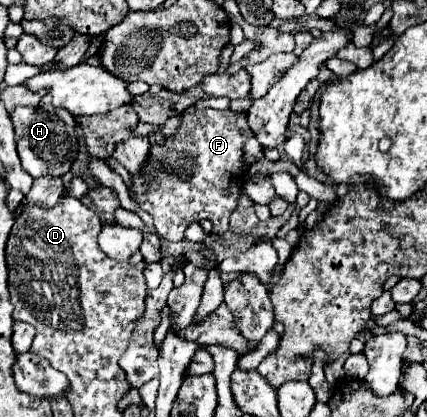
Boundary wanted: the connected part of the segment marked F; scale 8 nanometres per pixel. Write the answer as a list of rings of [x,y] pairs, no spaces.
[[[190,106],[184,111],[180,131],[166,141],[166,151],[158,145],[152,145],[150,163],[144,175],[134,175],[134,199],[138,205],[154,217],[156,233],[168,241],[180,241],[186,227],[194,221],[210,219],[214,223],[212,233],[226,233],[228,231],[228,217],[234,213],[238,205],[238,197],[242,193],[240,187],[230,187],[232,179],[244,177],[244,143],[254,137],[246,113],[234,113],[230,109],[214,110],[206,108],[204,111]]]

